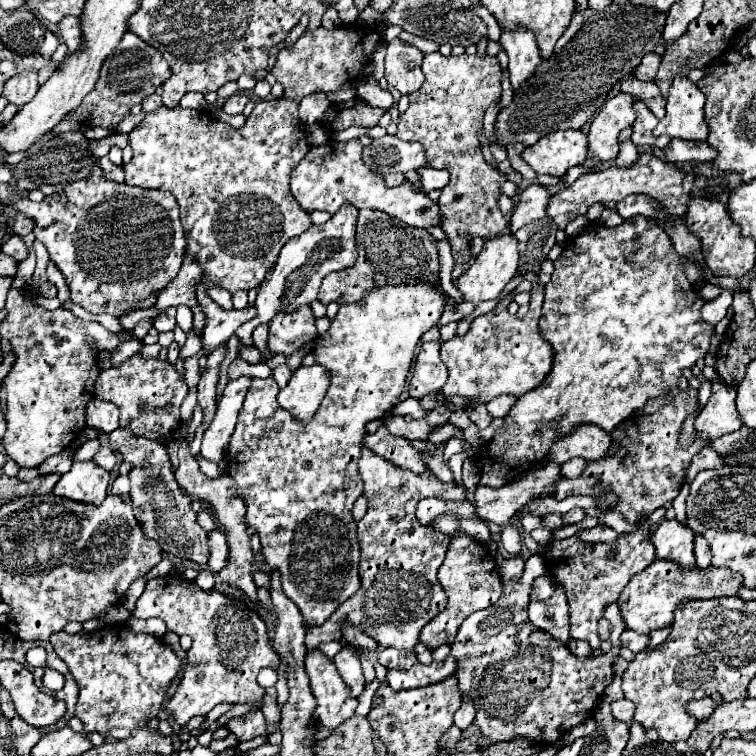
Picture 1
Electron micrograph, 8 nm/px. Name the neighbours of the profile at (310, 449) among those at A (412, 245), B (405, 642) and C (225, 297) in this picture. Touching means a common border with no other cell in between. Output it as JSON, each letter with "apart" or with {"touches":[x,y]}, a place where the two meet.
{"A":{"touches":[390,285]},"B":{"touches":[359,577]},"C":"apart"}

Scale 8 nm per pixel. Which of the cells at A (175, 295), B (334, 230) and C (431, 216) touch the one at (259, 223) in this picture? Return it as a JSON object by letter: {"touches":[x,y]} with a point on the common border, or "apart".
{"A":{"touches":[194,290]},"B":{"touches":[281,248]},"C":{"touches":[289,186]}}

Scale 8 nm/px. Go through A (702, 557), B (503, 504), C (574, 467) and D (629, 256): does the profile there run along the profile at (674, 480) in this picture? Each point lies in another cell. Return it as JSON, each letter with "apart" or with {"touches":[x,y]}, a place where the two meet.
{"A":"apart","B":{"touches":[555,482]},"C":{"touches":[578,475]},"D":{"touches":[620,423]}}

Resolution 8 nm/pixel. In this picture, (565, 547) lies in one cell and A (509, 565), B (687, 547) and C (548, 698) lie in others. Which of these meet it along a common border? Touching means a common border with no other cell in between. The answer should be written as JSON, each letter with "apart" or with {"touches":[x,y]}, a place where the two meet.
{"A":"apart","B":{"touches":[652,544]},"C":{"touches":[545,565]}}

